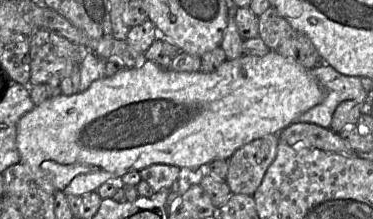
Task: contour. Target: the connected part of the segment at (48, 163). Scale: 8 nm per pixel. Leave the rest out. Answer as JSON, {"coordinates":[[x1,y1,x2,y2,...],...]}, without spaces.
{"coordinates":[[270,51,263,56,242,55,233,60,226,60,211,73,177,72,165,69,146,61,141,68,125,68,111,77,103,77,94,81,87,90,66,96,60,94,49,98,23,115,17,123,16,146,22,163,31,174,35,183,48,194,63,192,82,197,86,193,96,192,97,188,111,179,118,179,126,173,137,171,154,164,173,165,185,171,201,171,209,162,221,159,228,160,242,146,269,134,279,134,285,127,297,121,298,117,312,107,321,103,325,90,312,71,300,64]]}

